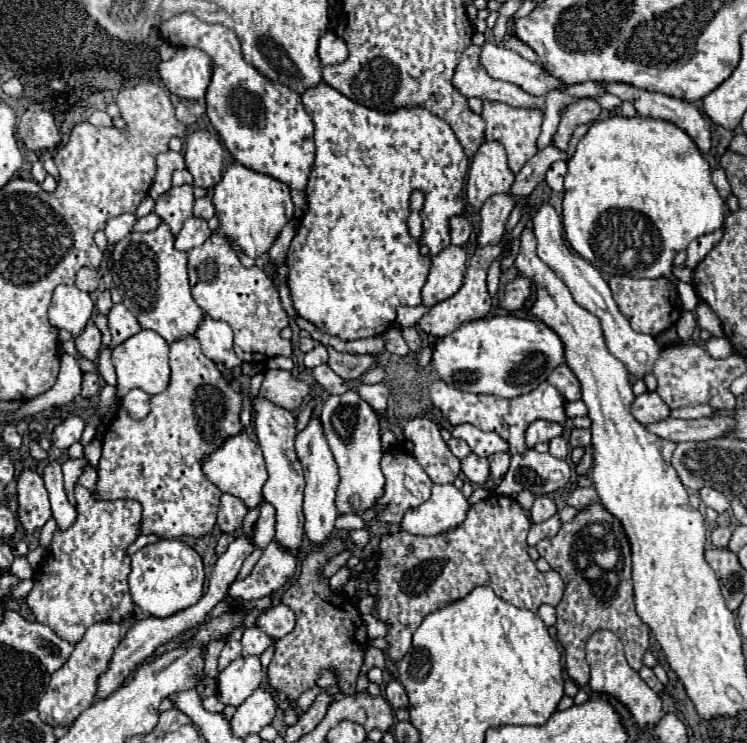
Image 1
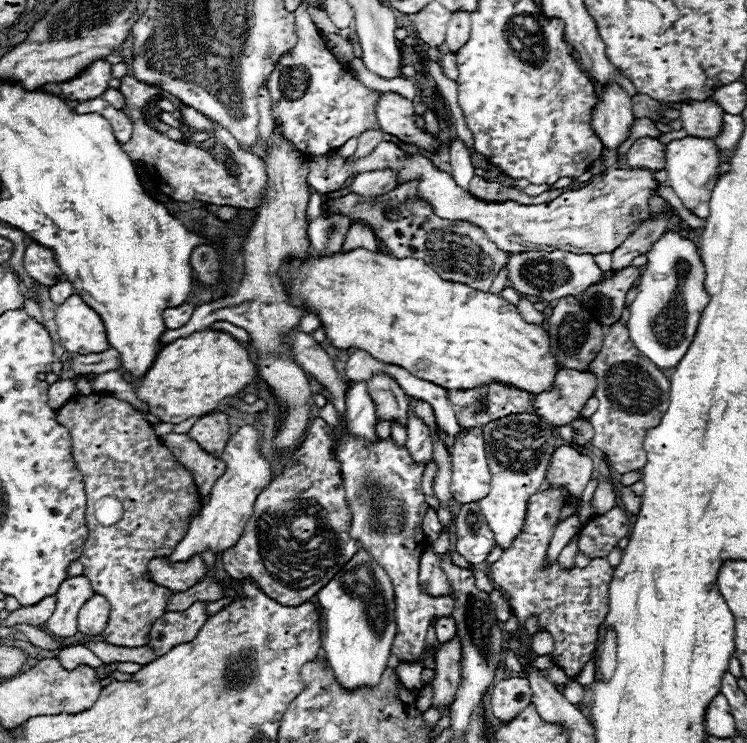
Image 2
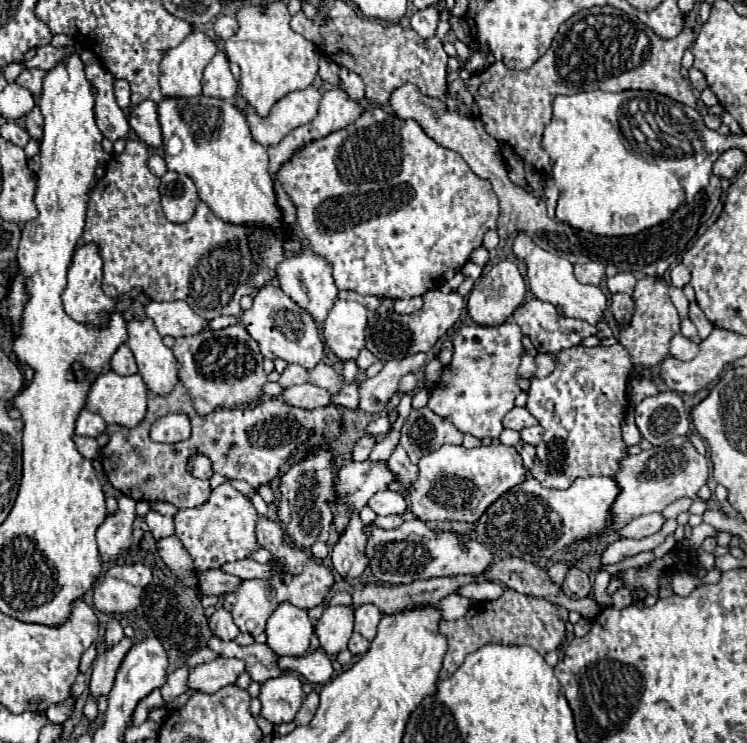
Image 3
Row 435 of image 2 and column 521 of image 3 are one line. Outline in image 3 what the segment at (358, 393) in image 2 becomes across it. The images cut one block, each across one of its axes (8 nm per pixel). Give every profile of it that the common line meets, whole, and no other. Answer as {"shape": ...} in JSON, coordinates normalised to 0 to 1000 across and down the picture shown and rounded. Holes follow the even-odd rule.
{"shape":[[[701,474],[699,485],[696,485],[696,493],[693,493],[693,503],[699,509],[712,509],[715,501],[718,501],[718,487],[715,487],[715,482],[707,474]]]}

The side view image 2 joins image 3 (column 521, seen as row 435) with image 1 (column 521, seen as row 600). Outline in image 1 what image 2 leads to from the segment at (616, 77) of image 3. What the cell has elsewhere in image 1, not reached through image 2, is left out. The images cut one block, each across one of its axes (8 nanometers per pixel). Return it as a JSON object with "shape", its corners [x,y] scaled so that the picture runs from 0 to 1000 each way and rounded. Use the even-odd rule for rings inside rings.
{"shape":[[[651,135],[645,145],[645,159],[651,162],[651,188],[667,188],[675,194],[680,205],[680,223],[691,234],[696,226],[718,207],[718,188],[723,183],[723,170],[728,153],[723,148],[701,148],[701,145],[685,145],[672,137]]]}

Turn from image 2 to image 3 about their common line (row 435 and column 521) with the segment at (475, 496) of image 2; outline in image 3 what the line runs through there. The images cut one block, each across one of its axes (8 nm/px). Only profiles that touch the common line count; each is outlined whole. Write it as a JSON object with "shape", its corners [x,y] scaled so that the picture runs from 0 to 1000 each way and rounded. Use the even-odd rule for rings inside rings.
{"shape":[[[594,598],[592,603],[565,614],[557,627],[560,627],[560,641],[552,649],[544,673],[546,673],[546,686],[560,700],[568,700],[568,703],[573,703],[573,700],[597,703],[600,700],[600,703],[637,705],[643,700],[645,689],[651,689],[651,684],[656,684],[656,678],[661,678],[661,673],[667,673],[685,654],[701,649],[704,641],[707,641],[707,633],[701,630],[699,616],[691,608],[691,603],[675,600],[675,598],[653,598],[653,600],[640,600],[640,603]]]}

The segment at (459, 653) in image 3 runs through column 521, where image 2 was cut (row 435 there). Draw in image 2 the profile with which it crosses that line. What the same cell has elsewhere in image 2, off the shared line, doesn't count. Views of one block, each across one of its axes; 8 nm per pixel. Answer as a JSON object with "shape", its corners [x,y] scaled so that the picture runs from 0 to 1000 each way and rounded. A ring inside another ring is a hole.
{"shape":[[[833,431],[822,433],[809,452],[809,463],[798,485],[787,493],[787,501],[798,509],[795,536],[801,538],[801,552],[790,560],[790,571],[795,576],[793,598],[809,608],[817,622],[817,630],[825,638],[841,638],[857,633],[865,624],[862,608],[862,587],[867,576],[884,571],[892,549],[894,549],[894,528],[897,511],[878,495],[841,455],[841,441]]]}

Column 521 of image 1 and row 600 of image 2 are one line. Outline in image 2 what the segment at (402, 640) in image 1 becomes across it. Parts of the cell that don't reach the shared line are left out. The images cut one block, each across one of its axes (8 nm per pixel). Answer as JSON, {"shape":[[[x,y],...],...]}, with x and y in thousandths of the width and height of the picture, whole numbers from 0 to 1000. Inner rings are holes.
{"shape":[[[752,657],[720,659],[707,676],[699,719],[685,729],[685,738],[656,762],[656,778],[677,802],[696,845],[704,843],[710,829],[720,832],[720,845],[731,848],[742,859],[742,894],[752,899],[760,913],[771,913],[798,878],[801,845],[814,824],[814,786],[822,764],[817,764],[811,751],[793,751],[779,767],[774,762],[755,767],[747,756],[742,756],[742,764],[726,764],[755,678],[758,662]]]}

